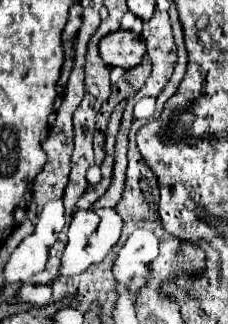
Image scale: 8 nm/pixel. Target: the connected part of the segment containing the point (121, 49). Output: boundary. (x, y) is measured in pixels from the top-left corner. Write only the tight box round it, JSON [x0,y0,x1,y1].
[98,30,146,70]

